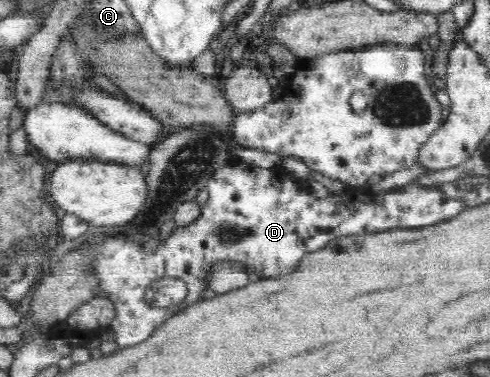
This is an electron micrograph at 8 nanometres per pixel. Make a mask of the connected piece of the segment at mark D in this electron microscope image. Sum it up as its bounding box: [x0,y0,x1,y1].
[78,160,467,349]

